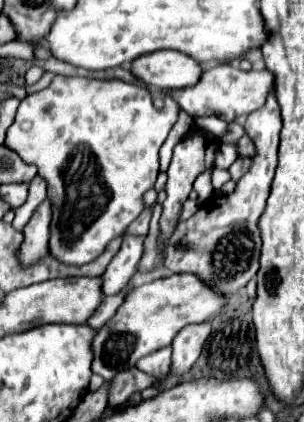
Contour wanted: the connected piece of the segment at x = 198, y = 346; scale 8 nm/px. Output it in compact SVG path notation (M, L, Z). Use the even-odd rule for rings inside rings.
M210 321L184 327L172 343L172 373L186 373L202 353L202 347L210 335Z

